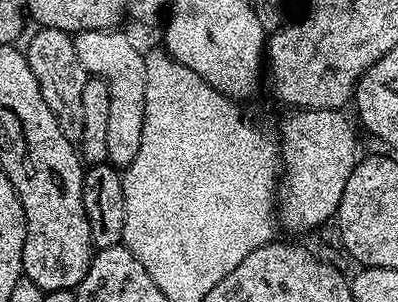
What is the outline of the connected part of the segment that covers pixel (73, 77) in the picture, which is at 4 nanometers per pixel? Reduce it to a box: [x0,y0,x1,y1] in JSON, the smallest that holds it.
[24,27,88,145]

